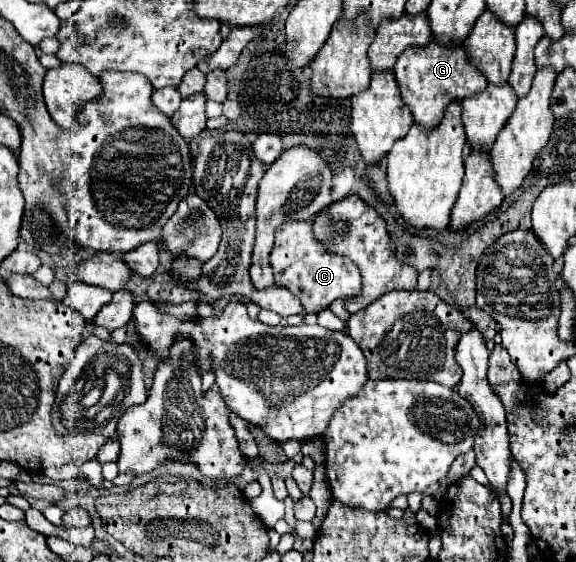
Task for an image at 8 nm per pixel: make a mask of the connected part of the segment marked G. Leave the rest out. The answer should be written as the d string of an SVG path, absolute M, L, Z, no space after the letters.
M436 40L428 46L420 46L420 50L416 50L416 46L404 50L404 54L400 54L400 58L396 60L394 74L404 104L412 110L414 120L424 124L426 128L432 128L440 122L444 108L452 100L462 100L488 86L488 82L484 82L484 74L480 74L480 70L476 70L476 66L468 62L468 54L464 54L464 44L444 46Z

